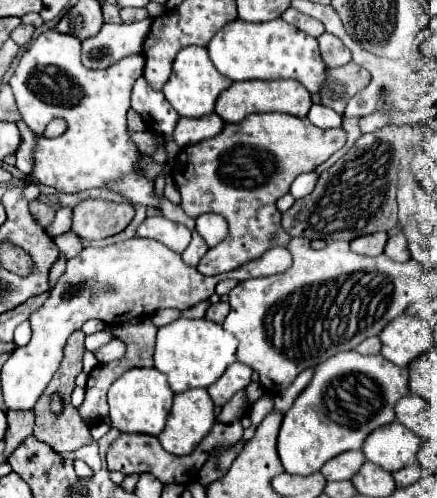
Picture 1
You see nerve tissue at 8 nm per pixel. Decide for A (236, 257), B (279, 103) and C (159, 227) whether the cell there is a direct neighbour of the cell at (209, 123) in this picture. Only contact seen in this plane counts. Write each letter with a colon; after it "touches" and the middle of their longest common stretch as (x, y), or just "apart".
A: touches (204, 139)
B: touches (220, 117)
C: apart

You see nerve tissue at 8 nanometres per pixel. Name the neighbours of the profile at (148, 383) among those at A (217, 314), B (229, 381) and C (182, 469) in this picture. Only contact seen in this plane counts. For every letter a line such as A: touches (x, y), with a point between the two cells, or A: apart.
A: apart
B: apart
C: touches (140, 433)

